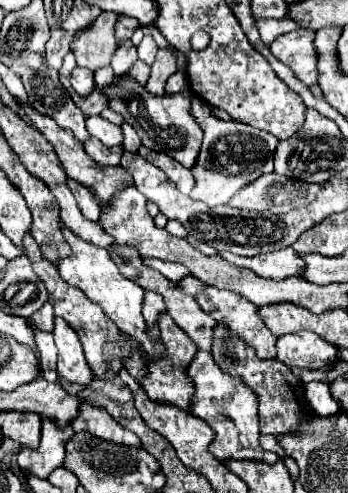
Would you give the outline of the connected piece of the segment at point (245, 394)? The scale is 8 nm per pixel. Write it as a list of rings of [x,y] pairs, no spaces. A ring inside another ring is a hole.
[[[197,352],[193,362],[187,368],[187,374],[191,376],[195,384],[195,396],[193,396],[193,414],[201,420],[207,420],[211,428],[215,430],[215,440],[209,446],[211,454],[221,460],[261,460],[261,462],[273,464],[279,457],[270,451],[263,450],[259,446],[259,418],[257,418],[257,396],[239,380],[237,376],[227,376],[221,372],[209,352]]]

